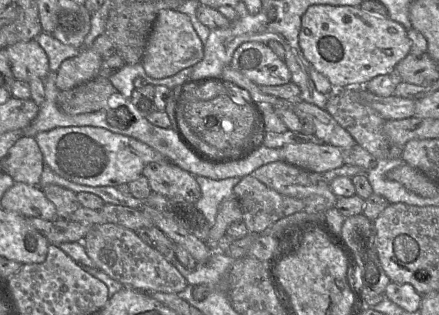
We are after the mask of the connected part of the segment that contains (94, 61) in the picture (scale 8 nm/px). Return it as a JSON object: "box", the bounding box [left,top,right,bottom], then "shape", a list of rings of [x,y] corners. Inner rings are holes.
{"box":[56,48,103,91],"shape":[[[82,48],[79,55],[64,60],[56,71],[60,91],[72,89],[98,77],[103,58],[92,48]]]}

